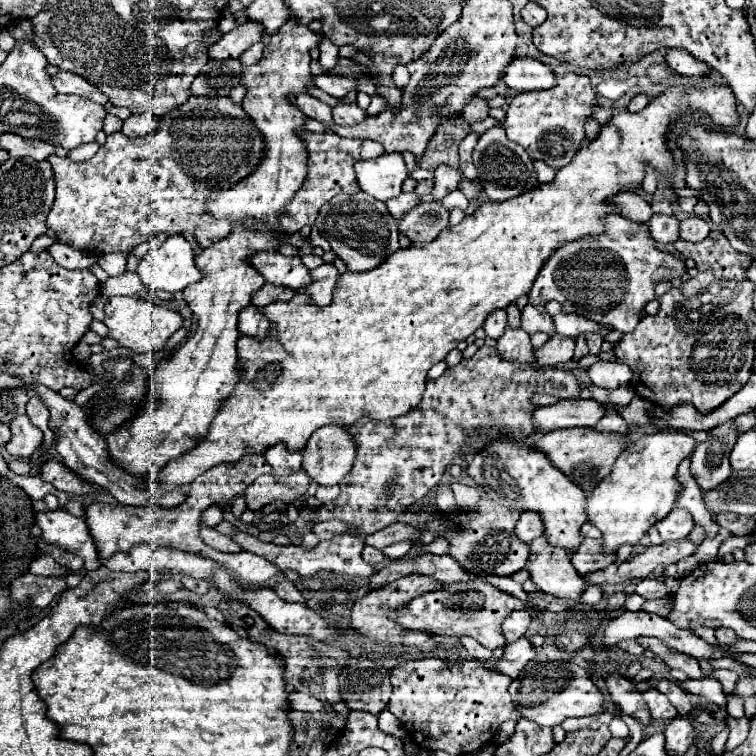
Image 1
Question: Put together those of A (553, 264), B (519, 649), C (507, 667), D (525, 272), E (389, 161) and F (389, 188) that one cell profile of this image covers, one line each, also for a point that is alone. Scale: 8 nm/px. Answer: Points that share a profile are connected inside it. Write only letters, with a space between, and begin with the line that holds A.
A
B C
D
E F

